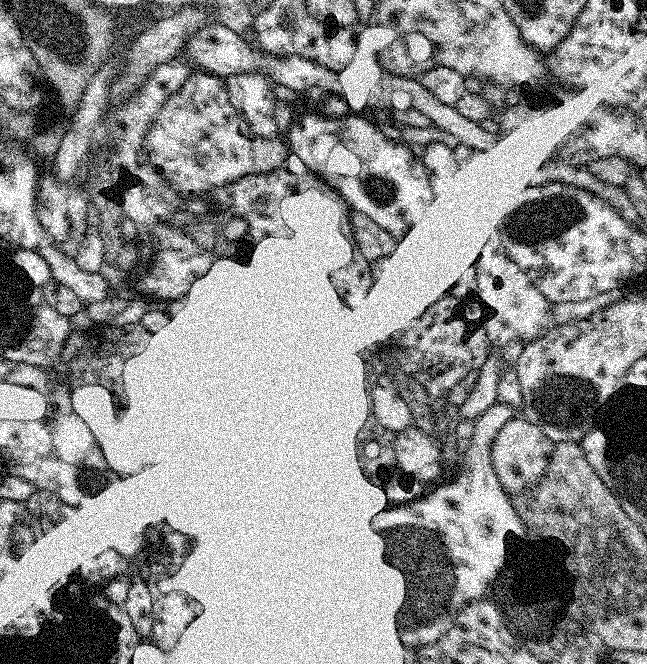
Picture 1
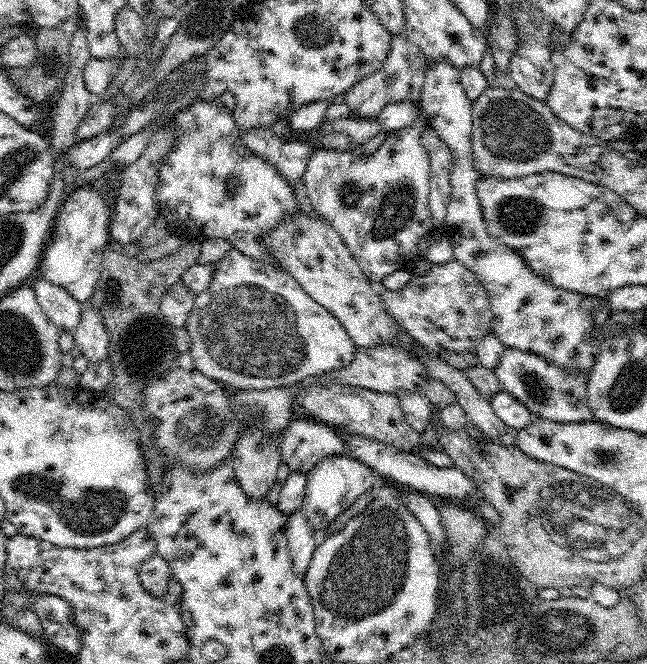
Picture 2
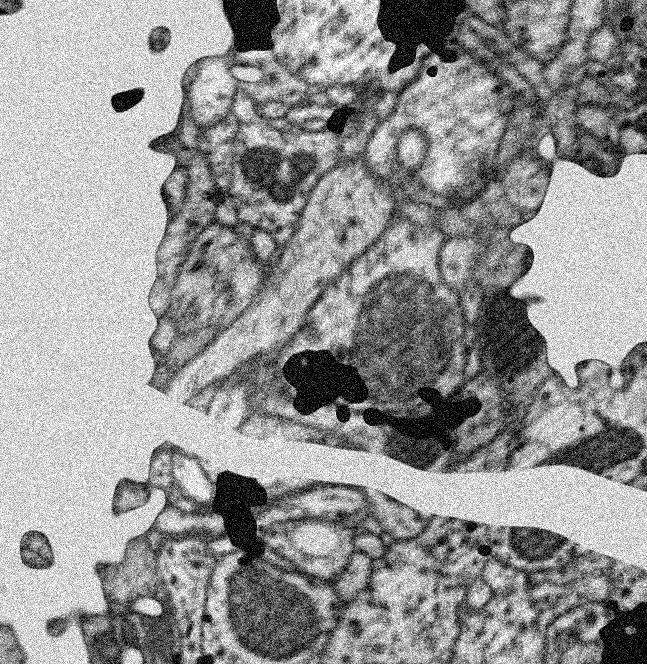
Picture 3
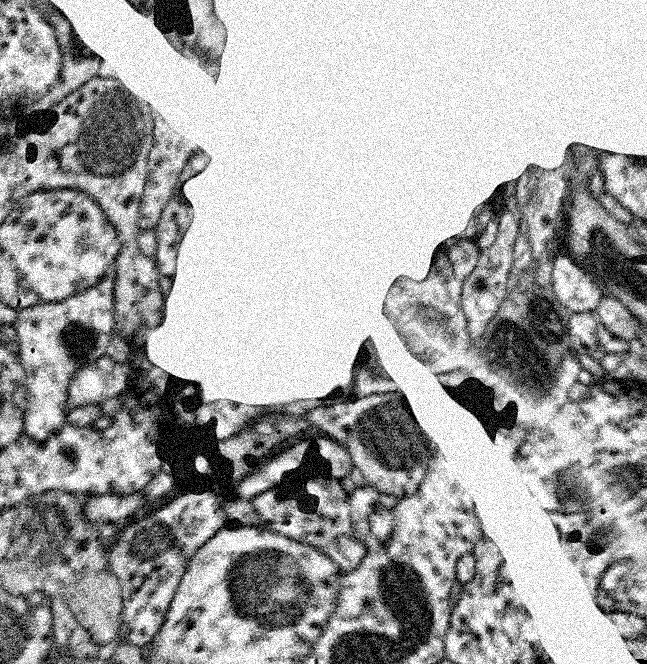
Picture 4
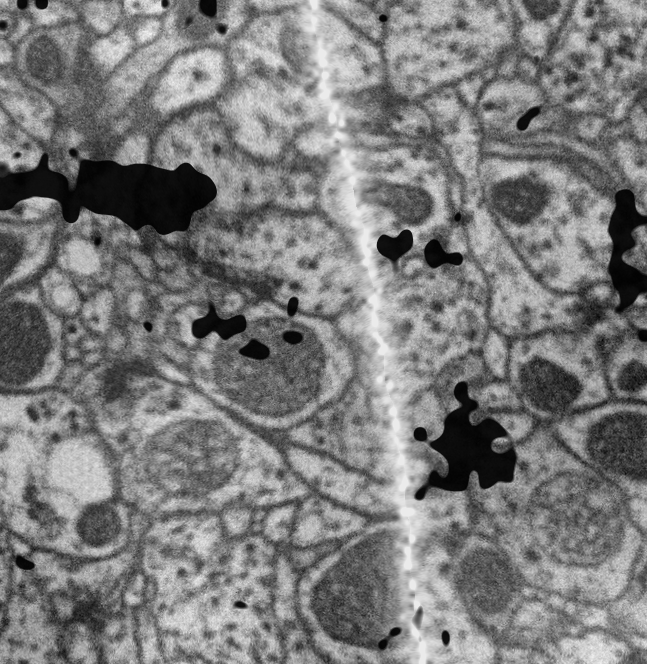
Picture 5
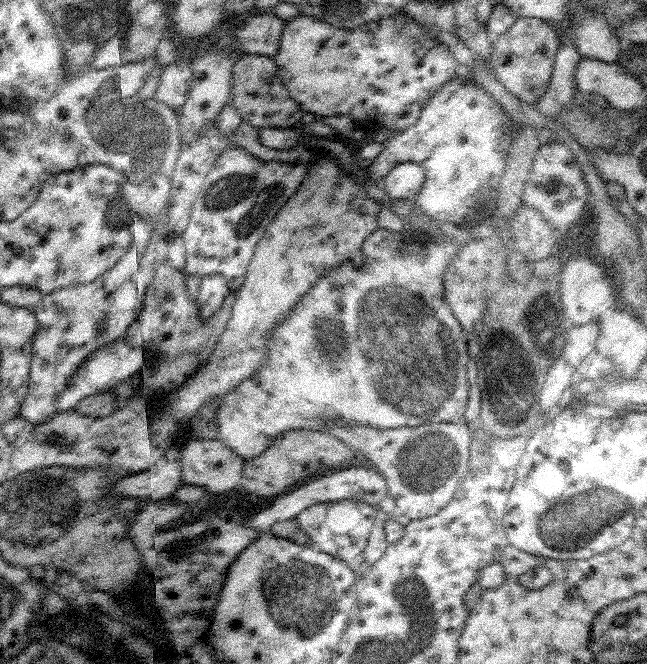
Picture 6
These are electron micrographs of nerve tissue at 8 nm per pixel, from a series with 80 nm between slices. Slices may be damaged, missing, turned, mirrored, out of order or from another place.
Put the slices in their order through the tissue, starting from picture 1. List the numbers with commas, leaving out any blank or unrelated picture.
1, 5, 2, 3, 6, 4

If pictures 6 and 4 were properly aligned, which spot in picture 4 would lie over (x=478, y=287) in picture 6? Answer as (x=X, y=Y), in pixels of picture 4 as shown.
(x=487, y=290)

